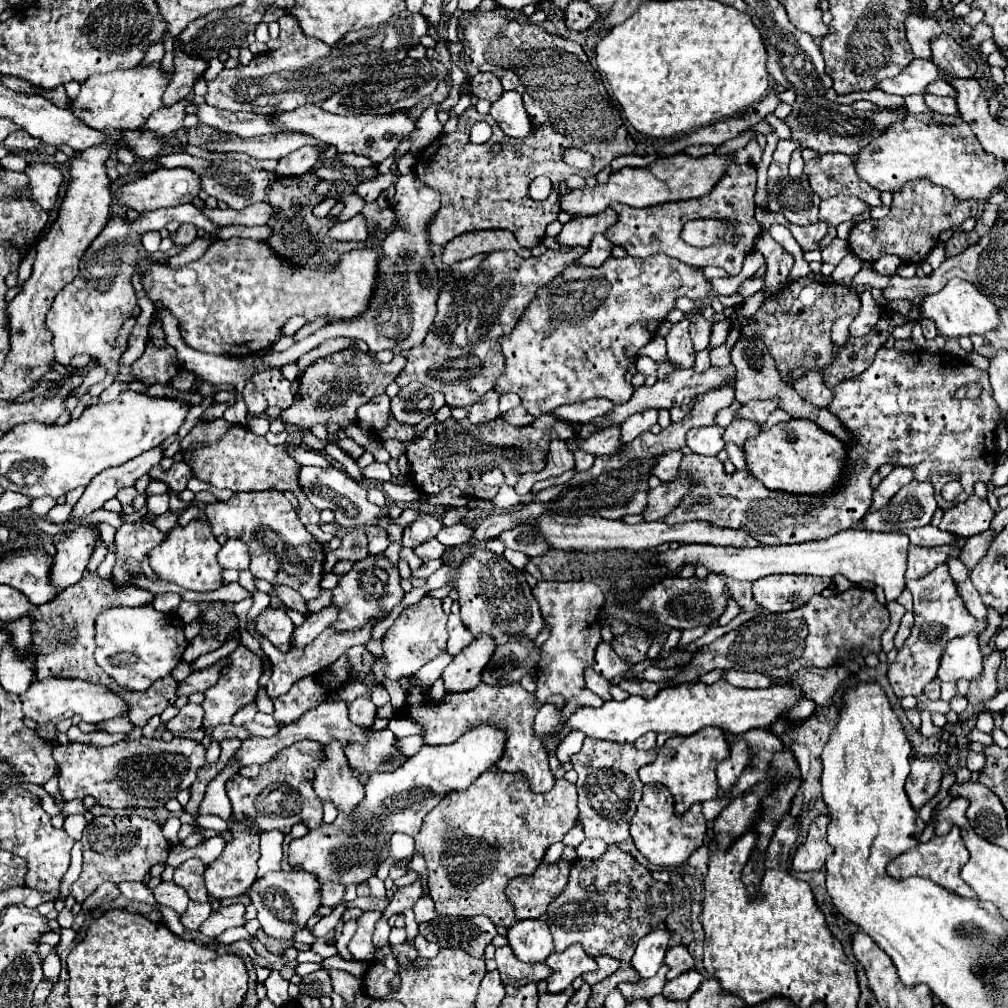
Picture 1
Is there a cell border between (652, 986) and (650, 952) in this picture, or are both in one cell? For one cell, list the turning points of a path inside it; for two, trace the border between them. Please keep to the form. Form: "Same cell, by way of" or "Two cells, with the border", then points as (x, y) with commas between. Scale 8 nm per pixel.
Two cells, with the border (640, 979), (651, 978), (651, 976), (654, 976), (659, 971), (659, 968), (662, 965), (664, 965)

